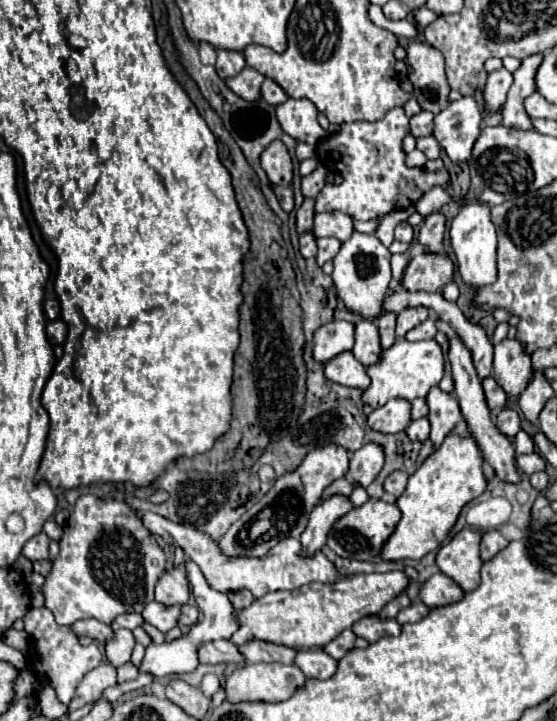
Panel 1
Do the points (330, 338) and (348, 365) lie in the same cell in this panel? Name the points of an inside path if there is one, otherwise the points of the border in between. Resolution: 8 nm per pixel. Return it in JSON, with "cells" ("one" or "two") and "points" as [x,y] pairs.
{"cells":"two","points":[[323,364],[326,364],[328,361],[330,361],[330,359],[335,359],[336,355],[340,355],[340,353],[345,353],[346,351],[352,352]]}

